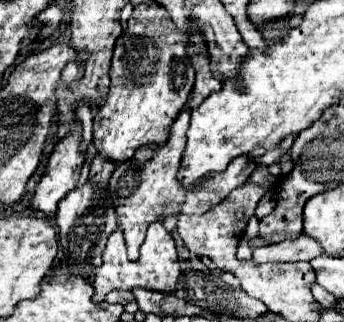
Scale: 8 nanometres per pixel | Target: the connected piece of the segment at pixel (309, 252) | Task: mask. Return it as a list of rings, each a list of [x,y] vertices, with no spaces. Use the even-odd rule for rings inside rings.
[[[301,233],[295,241],[281,241],[273,245],[265,245],[253,251],[255,263],[267,261],[311,261],[313,257],[323,255],[323,247],[313,237]]]

